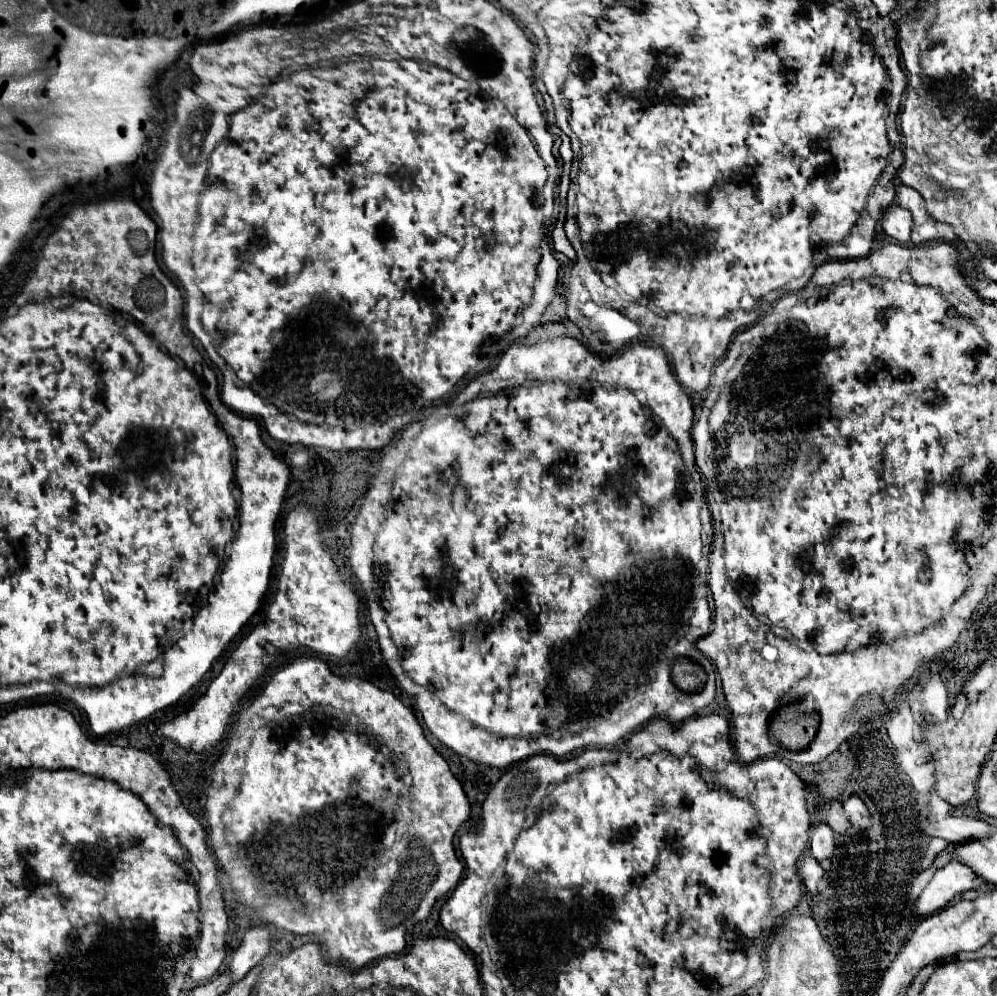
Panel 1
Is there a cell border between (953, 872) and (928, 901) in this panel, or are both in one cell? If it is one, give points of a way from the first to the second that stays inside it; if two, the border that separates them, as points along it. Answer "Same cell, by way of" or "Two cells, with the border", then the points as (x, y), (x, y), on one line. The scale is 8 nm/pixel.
Same cell, by way of (936, 885)

